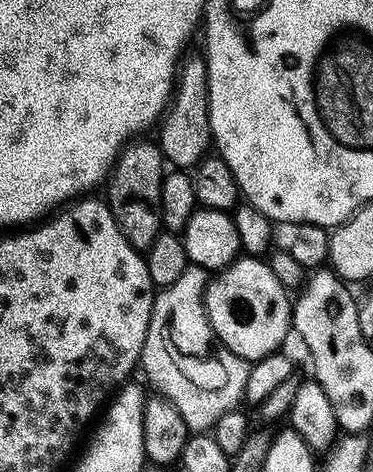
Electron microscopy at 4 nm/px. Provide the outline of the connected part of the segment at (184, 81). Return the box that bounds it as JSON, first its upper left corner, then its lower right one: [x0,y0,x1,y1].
[158,53,212,170]

